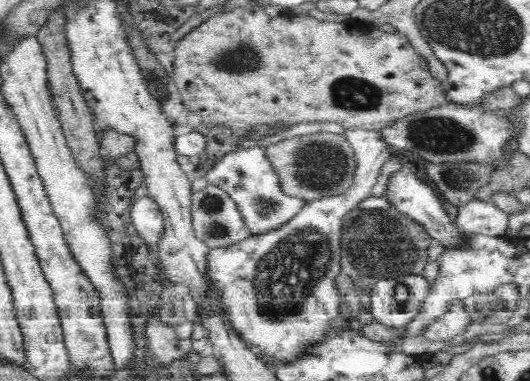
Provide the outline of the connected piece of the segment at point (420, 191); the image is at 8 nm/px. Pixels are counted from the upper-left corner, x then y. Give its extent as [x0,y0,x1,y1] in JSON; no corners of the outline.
[386,170,472,249]

